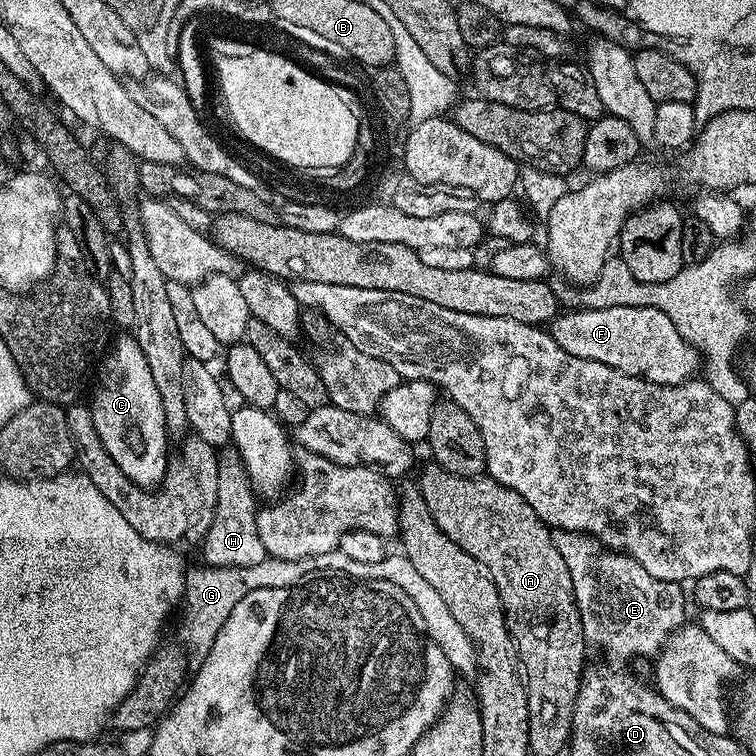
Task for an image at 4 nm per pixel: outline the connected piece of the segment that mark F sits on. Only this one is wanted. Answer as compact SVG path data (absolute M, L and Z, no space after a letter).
M589 306L577 312L564 310L552 321L550 331L566 354L602 362L602 366L610 366L628 377L641 377L655 384L682 384L693 379L702 366L697 349L682 338L672 319L654 307Z

